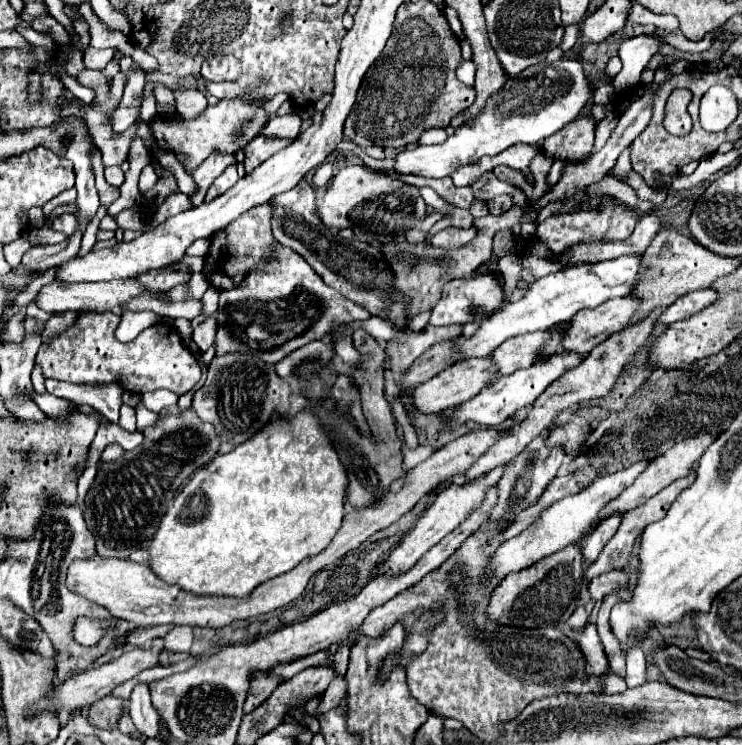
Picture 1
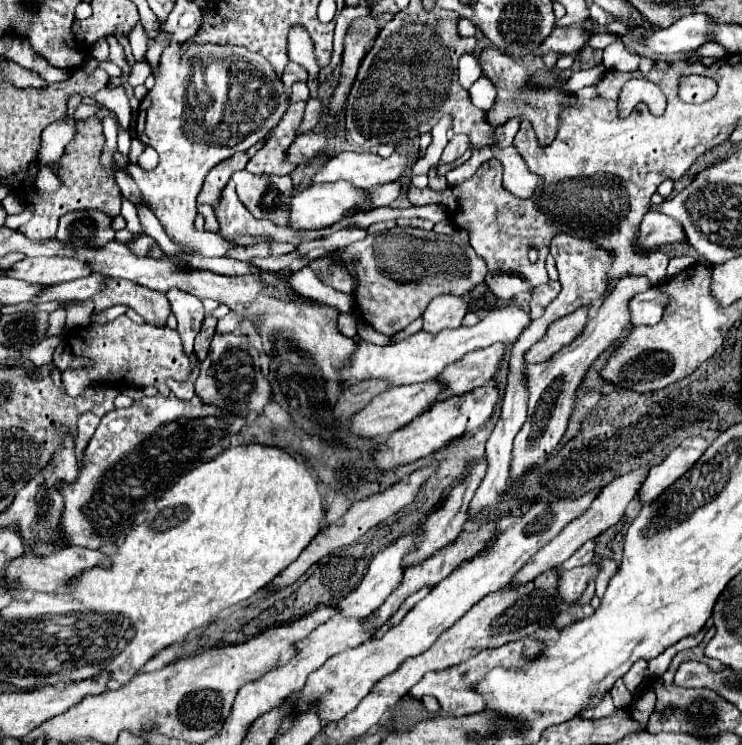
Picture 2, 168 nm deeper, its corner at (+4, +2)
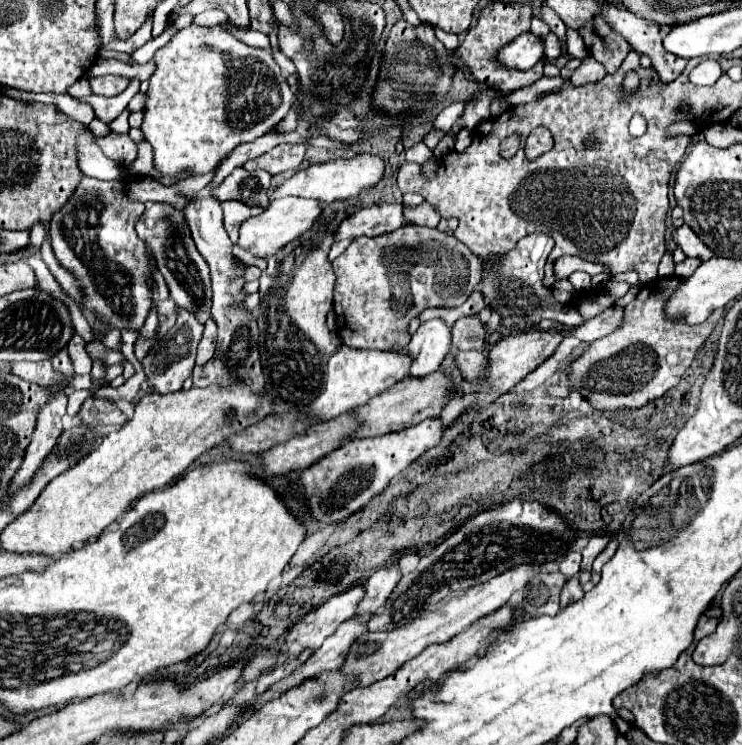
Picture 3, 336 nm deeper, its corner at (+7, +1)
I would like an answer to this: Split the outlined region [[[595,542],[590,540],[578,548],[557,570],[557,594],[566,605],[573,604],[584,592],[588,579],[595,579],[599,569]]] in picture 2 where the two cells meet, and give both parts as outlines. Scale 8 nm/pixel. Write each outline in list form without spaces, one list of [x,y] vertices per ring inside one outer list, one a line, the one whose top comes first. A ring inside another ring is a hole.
[[[590,540],[584,543],[581,548],[578,548],[570,558],[566,559],[562,564],[561,569],[571,569],[580,566],[586,566],[590,563],[596,562],[597,558],[595,555],[595,542]]]
[[[598,561],[586,566],[557,570],[557,594],[566,605],[573,604],[584,592],[588,579],[595,579],[598,573]]]

